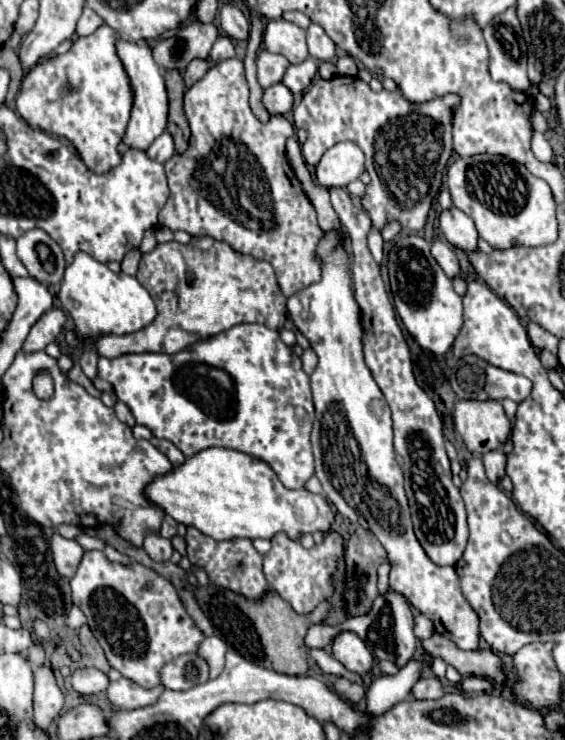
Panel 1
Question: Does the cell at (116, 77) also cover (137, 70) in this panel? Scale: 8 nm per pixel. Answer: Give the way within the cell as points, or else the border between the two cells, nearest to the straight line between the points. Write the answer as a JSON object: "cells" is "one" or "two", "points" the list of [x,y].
{"cells":"two","points":[[121,39],[116,42],[118,56],[130,77],[134,91],[131,116],[122,141]]}

